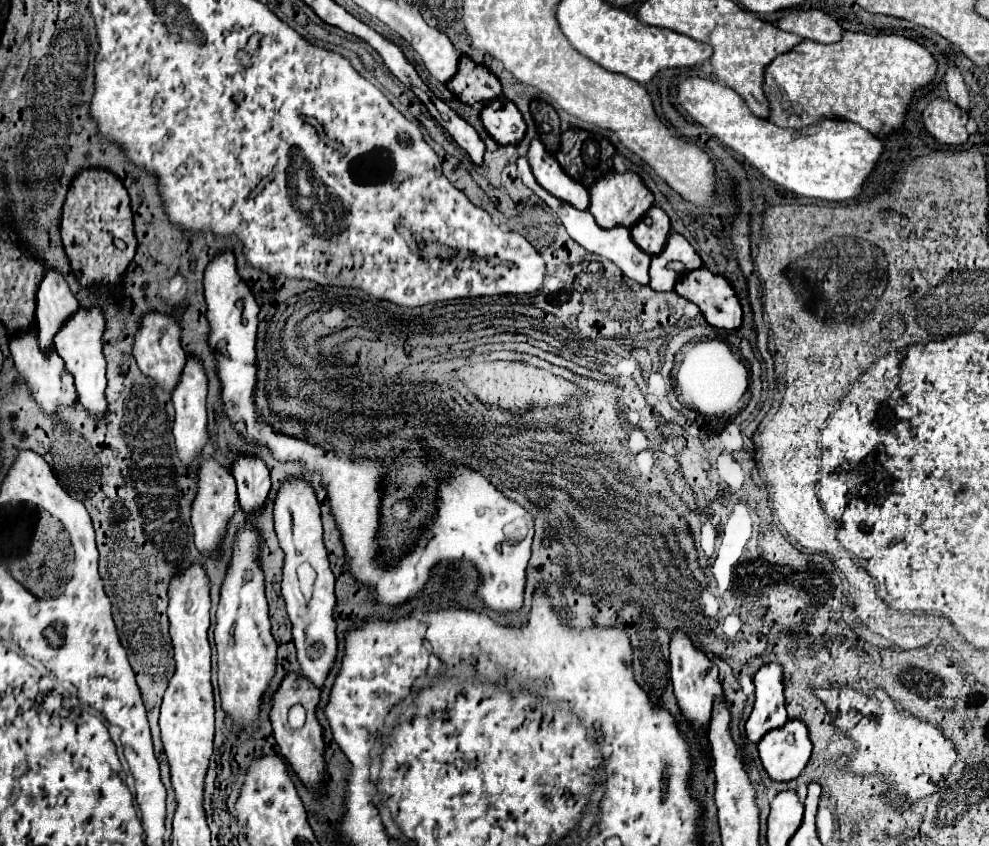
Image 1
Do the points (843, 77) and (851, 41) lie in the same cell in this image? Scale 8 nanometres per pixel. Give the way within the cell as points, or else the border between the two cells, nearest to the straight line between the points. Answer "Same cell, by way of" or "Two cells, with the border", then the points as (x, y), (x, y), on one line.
Same cell, by way of (851, 59)

